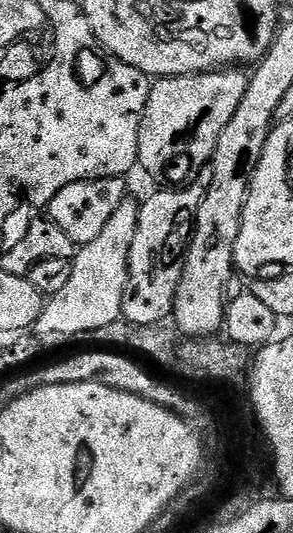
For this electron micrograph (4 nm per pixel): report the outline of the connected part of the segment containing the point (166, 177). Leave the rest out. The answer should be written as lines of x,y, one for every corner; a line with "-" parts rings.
220,69
201,71
199,75
169,75
160,77
149,86
148,100
144,112
140,115
138,129
138,163
145,167
160,185
184,185
195,171
209,166
212,154
218,143
218,137
226,121
234,115
238,101
242,99
250,78
249,72

